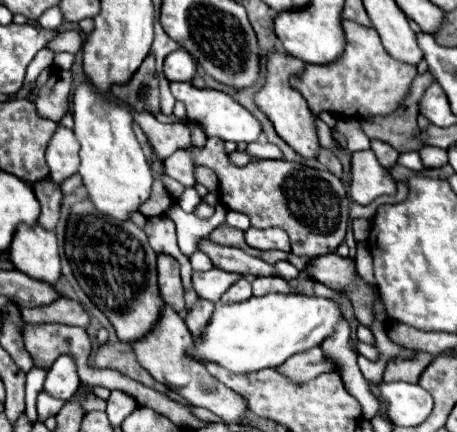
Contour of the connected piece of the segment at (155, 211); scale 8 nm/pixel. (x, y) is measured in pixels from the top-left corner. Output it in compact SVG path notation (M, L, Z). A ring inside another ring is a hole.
M154 184L152 188L152 196L146 204L142 204L142 214L146 218L152 218L152 216L162 216L166 214L166 210L174 204L176 200L170 196L170 192L164 188L164 184Z

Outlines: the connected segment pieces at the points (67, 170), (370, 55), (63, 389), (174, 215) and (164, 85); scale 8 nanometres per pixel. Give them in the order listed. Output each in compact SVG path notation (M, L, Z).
M58 126L50 146L46 150L46 162L50 166L50 178L54 184L62 184L66 178L74 176L80 166L80 144L72 130Z
M342 20L346 48L340 60L332 64L306 64L306 68L292 76L292 88L296 88L308 102L314 114L330 110L340 118L356 118L366 114L392 114L408 94L412 80L416 78L416 66L394 60L382 46L374 28L364 28L352 20Z
M60 356L46 374L44 392L60 400L70 400L76 394L78 386L80 378L76 374L74 360L70 356Z
M218 200L216 204L216 212L212 218L202 220L194 214L186 214L178 204L174 204L168 210L168 216L174 220L176 224L176 232L178 232L178 246L186 256L192 256L198 250L200 240L208 238L208 234L224 224L224 216L228 214L228 208L224 208Z
M162 76L162 78L160 78L160 104L162 104L162 114L172 114L174 102L176 102L176 100L174 100L170 88L168 88L168 82L166 82L166 78Z

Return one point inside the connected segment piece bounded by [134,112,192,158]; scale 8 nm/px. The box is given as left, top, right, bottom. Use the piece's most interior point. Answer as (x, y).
(165, 138)

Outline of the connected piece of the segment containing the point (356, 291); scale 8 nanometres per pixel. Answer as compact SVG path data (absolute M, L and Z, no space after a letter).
M326 254L314 258L308 264L308 274L316 282L322 282L324 286L346 294L352 300L358 322L364 326L372 324L374 320L372 306L376 300L376 292L356 274L354 262L350 258L342 258L338 254Z

